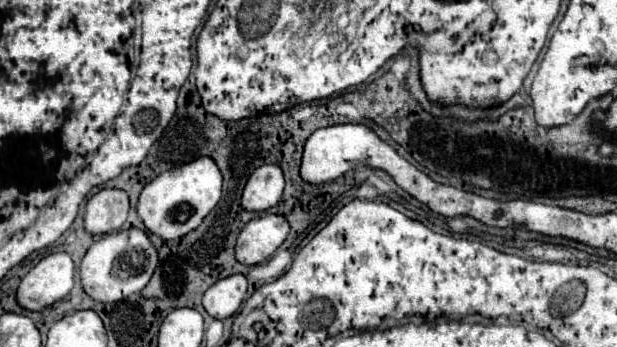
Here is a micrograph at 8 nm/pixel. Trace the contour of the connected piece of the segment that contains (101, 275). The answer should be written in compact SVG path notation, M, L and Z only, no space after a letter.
M140 228L122 230L96 240L80 264L80 278L86 294L98 302L118 302L134 292L140 292L152 278L158 266L158 252L152 240Z

